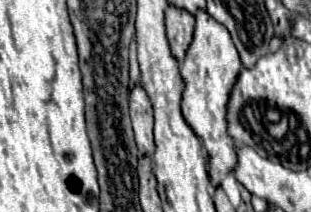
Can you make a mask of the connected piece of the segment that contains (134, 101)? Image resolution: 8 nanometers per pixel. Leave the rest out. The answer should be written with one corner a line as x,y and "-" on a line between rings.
135,86
131,90
129,112
135,130
135,142
141,156
153,156
155,140
153,140
153,108
143,88

